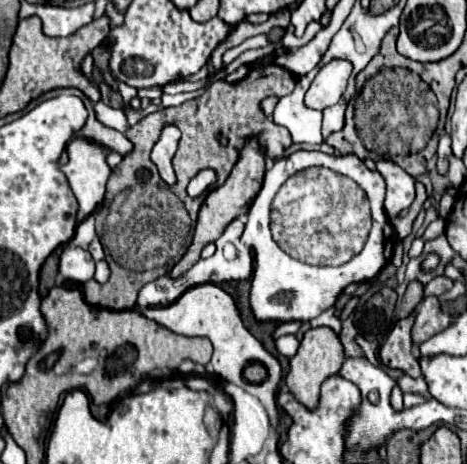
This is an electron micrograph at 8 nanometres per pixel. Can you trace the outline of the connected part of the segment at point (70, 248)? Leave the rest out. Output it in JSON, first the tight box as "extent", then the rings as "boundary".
{"extent":[59,245,95,283],"boundary":[[[65,245],[65,249],[59,255],[59,273],[73,283],[85,283],[93,279],[95,273],[95,261],[89,251],[75,247],[75,245]]]}

